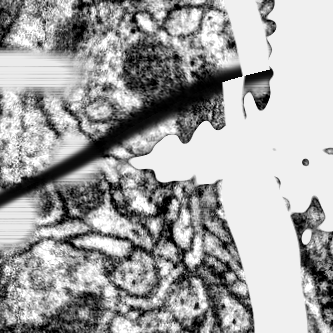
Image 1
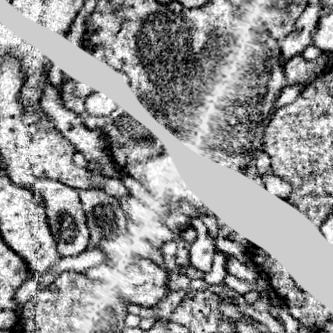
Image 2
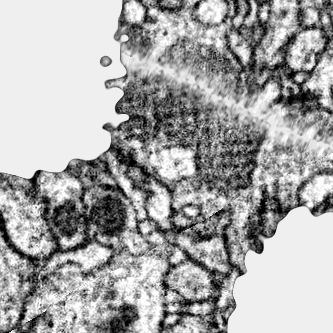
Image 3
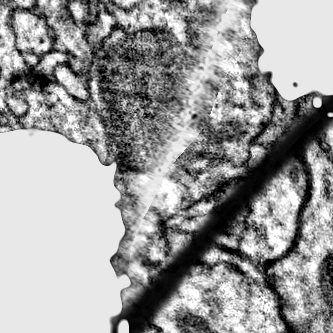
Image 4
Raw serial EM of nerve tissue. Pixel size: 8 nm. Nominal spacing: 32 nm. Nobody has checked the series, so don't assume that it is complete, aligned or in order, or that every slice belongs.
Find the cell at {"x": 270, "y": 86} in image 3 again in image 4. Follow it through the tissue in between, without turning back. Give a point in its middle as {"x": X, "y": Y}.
{"x": 68, "y": 79}

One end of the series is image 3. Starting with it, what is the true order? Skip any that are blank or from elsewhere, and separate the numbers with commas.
3, 4, 1, 2

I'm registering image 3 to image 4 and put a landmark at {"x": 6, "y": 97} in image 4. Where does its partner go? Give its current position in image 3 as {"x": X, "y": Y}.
{"x": 325, "y": 119}

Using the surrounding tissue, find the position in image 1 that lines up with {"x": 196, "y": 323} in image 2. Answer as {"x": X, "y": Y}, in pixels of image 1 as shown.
{"x": 182, "y": 311}

